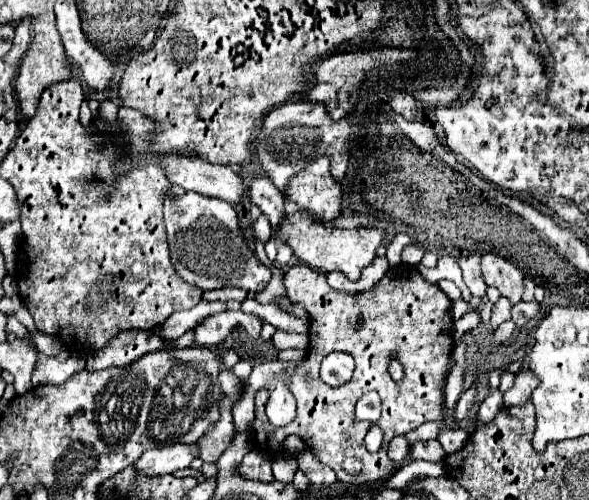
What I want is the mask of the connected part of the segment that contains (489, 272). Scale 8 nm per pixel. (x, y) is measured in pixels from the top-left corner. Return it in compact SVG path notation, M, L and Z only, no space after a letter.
M486 253L482 257L482 273L486 283L496 287L500 295L508 297L512 303L520 301L524 293L524 275L518 267L494 253Z

